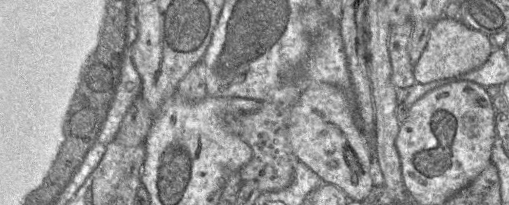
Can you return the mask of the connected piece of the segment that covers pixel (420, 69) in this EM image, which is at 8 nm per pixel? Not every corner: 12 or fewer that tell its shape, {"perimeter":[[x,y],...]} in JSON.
{"perimeter":[[442,16],[413,66],[420,84],[481,67],[489,36]]}

